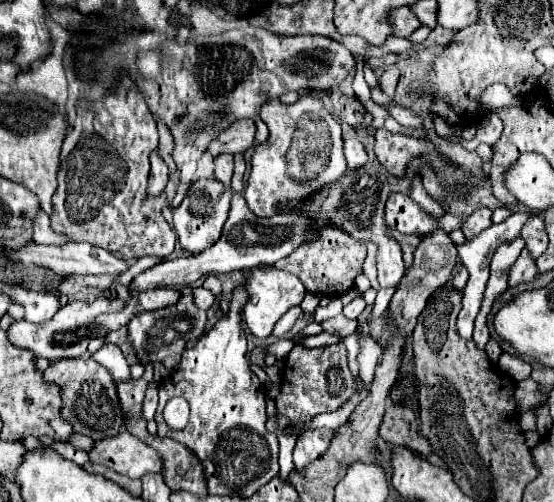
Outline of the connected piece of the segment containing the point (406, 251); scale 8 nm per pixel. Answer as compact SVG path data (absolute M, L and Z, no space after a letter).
M387 227L387 235L401 245L401 249L403 249L403 261L405 261L407 267L411 267L411 265L413 265L415 249L417 249L417 245L423 241L423 235L403 235L403 233L399 233L399 231L393 229L393 227Z

